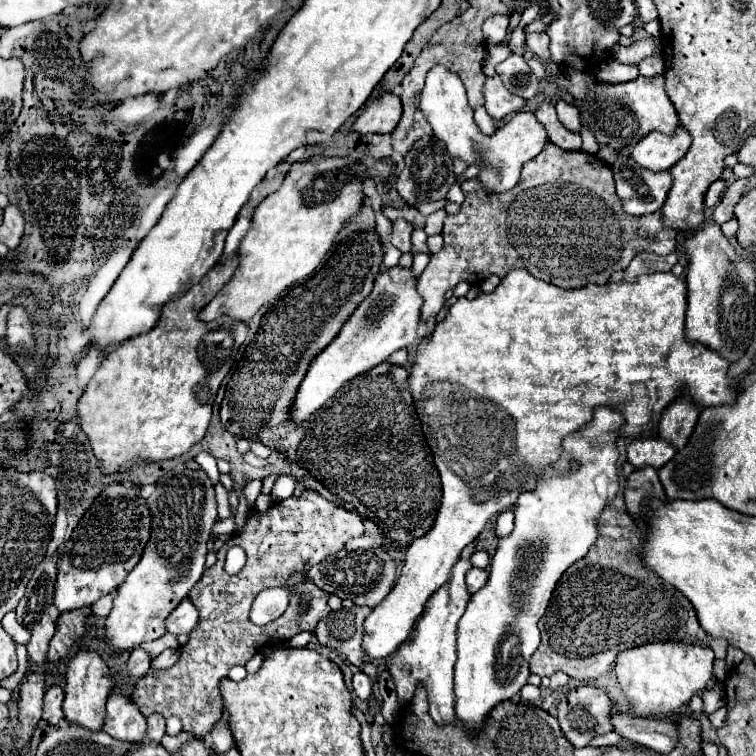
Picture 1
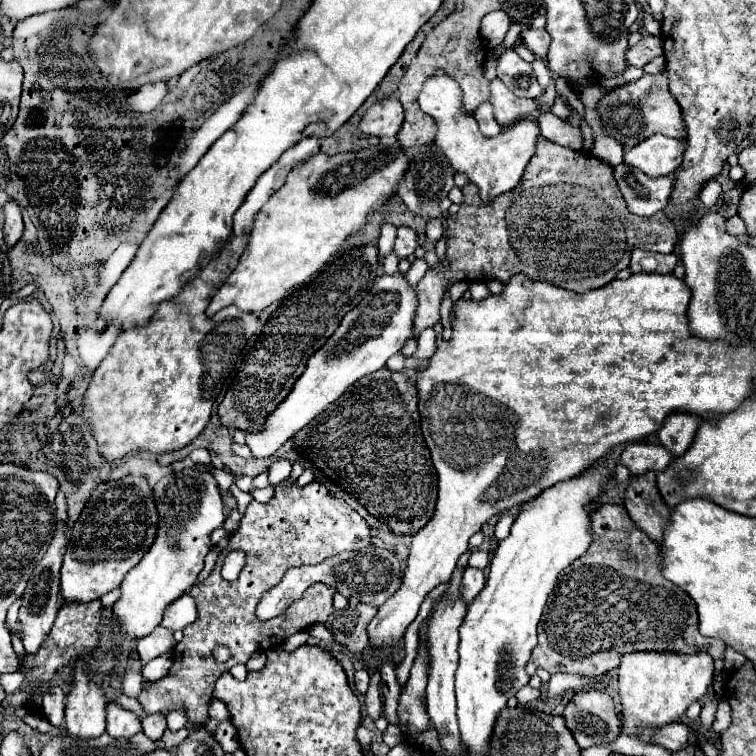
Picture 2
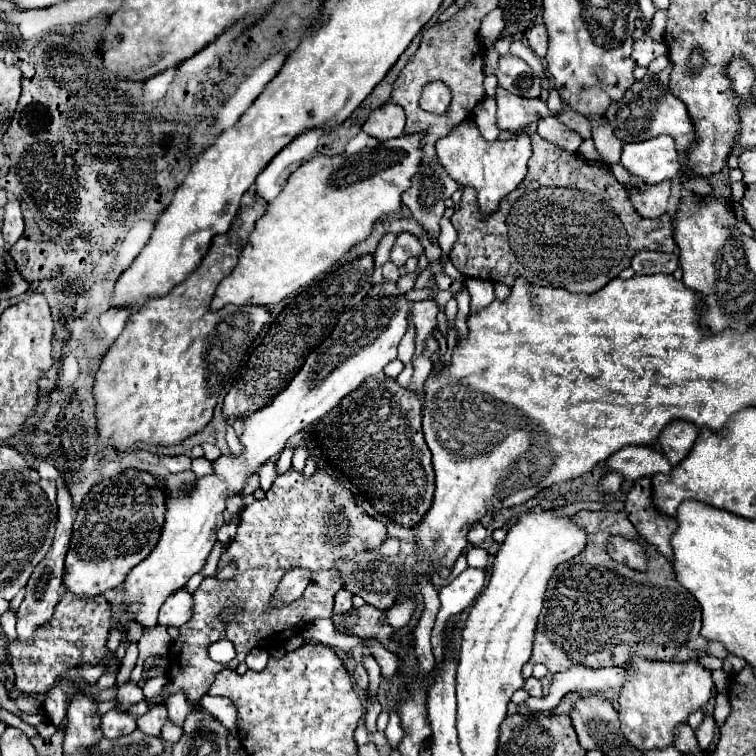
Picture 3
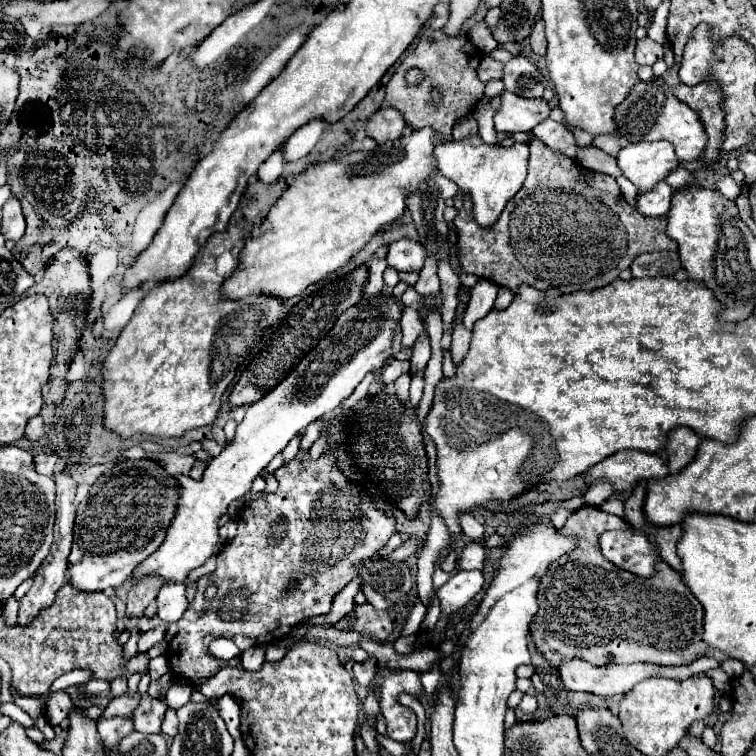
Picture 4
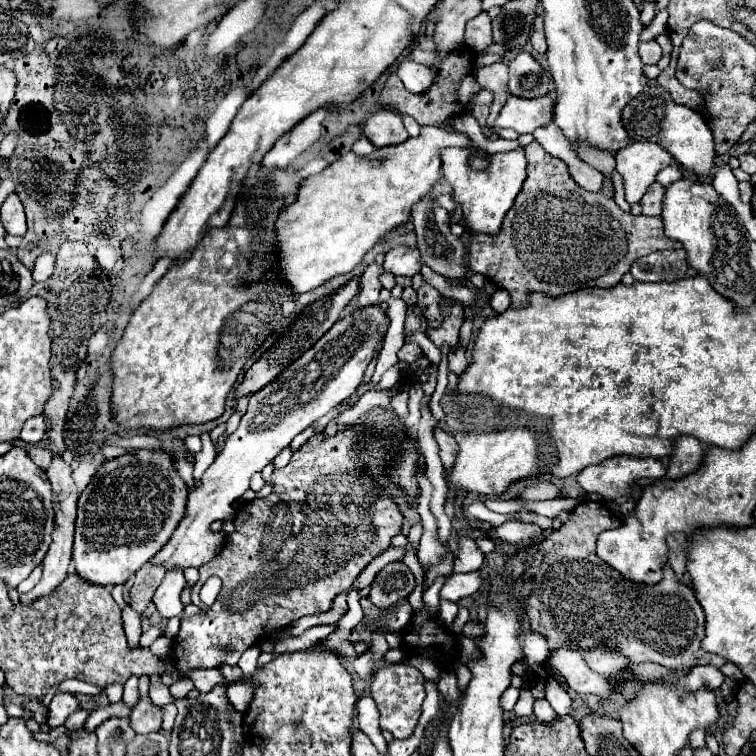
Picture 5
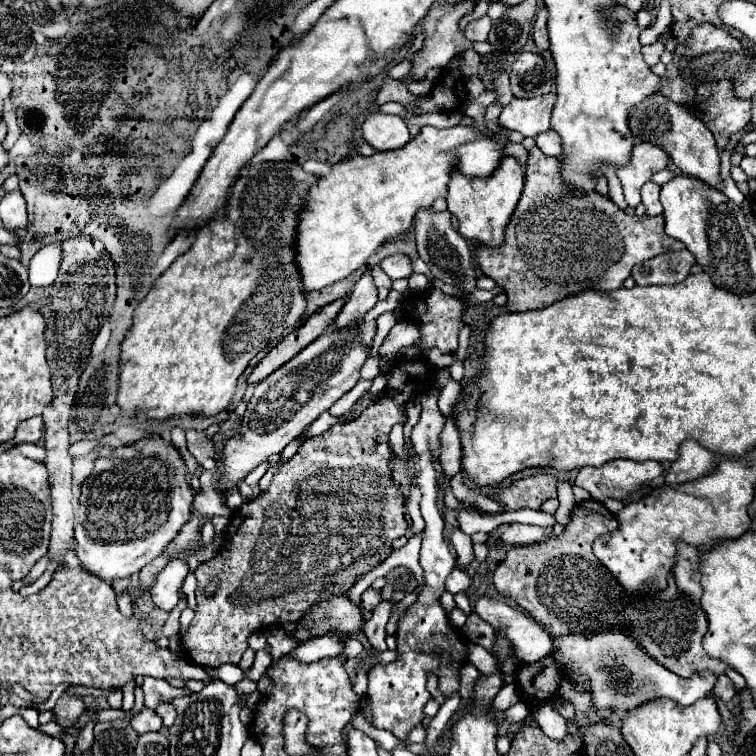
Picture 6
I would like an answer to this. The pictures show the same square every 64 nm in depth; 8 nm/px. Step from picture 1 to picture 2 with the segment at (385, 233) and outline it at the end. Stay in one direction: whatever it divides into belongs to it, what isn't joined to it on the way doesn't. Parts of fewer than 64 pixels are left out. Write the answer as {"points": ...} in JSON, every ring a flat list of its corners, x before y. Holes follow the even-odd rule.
{"points":[[382,224,382,232,380,232,380,240,378,240,378,252,380,252,380,262,392,252,394,246,394,238,396,238,396,228,390,224]]}

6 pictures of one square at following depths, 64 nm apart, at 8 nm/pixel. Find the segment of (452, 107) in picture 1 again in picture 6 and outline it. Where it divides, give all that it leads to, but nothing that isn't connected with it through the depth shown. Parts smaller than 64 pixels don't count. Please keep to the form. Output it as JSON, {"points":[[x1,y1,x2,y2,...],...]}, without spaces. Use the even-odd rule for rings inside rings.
{"points":[[506,156,496,170,494,176,480,180,480,178,466,178,460,172,452,172,452,180,448,184,448,212,458,222,458,234,466,240,472,240,474,244,484,244,490,248,498,248,504,244,504,230,508,226,508,220,512,218,512,212,518,206,518,200,522,196,522,168,514,156]]}

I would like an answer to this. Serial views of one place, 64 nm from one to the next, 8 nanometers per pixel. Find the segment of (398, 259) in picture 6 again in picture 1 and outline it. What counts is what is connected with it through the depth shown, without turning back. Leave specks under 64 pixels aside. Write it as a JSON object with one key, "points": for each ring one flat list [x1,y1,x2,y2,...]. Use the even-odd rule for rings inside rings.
{"points":[[394,220,394,230,392,230,392,246,396,246,402,254,410,252,412,250,412,226,406,222,406,220]]}

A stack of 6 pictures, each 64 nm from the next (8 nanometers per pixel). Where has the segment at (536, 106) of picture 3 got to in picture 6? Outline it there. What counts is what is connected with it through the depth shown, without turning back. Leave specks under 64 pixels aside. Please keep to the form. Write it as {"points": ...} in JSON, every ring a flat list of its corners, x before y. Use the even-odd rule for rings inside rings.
{"points":[[556,94,538,96,530,100,514,98,508,106,504,106,500,114,500,124,508,130,516,130,522,136,536,138,540,132,550,130,550,114,556,102]]}

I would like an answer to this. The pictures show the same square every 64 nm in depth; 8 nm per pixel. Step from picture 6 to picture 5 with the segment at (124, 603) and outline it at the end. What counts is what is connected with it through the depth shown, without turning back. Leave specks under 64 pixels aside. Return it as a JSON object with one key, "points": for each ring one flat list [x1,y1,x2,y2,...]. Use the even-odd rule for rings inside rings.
{"points":[[130,604,124,606,122,610,122,620,124,620,124,630,126,630,126,636,128,636,128,644,134,648,138,646,138,640,140,640,140,634,142,634,142,628,140,628,140,614,134,612,130,608]]}

